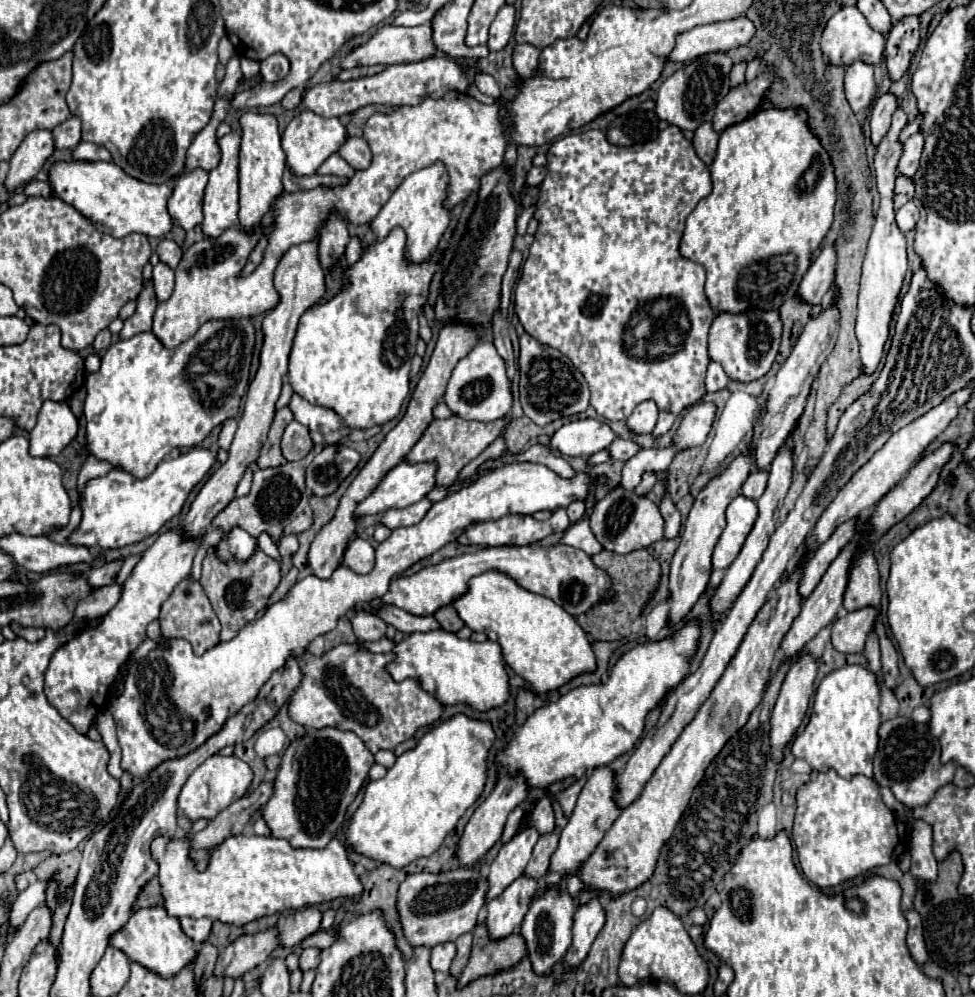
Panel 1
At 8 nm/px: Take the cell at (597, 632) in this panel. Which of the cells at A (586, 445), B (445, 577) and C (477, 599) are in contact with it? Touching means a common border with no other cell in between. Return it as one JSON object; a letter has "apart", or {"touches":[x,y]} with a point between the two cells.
{"A":"apart","B":{"touches":[612,586]},"C":{"touches":[583,629]}}

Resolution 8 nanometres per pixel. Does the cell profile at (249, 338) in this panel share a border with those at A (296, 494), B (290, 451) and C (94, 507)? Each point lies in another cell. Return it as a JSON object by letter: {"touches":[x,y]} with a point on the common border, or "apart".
{"A":"apart","B":"apart","C":{"touches":[149,473]}}

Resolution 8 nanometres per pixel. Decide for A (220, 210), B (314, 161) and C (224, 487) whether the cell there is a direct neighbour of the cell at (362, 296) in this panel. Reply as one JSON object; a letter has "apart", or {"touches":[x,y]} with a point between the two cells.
{"A":"apart","B":"apart","C":{"touches":[294,336]}}

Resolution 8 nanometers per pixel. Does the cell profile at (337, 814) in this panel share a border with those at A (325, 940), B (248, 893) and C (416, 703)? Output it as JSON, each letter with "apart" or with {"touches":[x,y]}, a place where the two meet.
{"A":"apart","B":{"touches":[301,847]},"C":{"touches":[345,730]}}

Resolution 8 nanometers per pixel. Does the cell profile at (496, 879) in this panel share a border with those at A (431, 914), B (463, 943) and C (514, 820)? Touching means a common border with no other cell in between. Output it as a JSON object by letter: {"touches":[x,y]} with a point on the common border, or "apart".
{"A":{"touches":[486,892]},"B":"apart","C":{"touches":[512,838]}}

